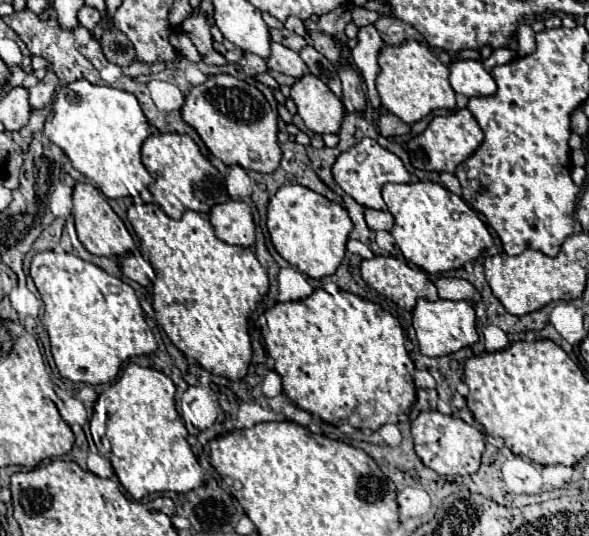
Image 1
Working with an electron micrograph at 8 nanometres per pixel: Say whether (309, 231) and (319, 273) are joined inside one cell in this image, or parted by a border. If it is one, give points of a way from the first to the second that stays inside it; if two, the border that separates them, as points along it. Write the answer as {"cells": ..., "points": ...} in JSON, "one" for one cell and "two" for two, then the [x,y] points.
{"cells":"one","points":[[312,263]]}

